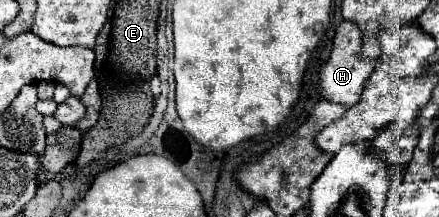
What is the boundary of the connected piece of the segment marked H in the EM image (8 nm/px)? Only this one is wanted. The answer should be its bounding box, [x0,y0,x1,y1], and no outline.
[318,21,376,109]

